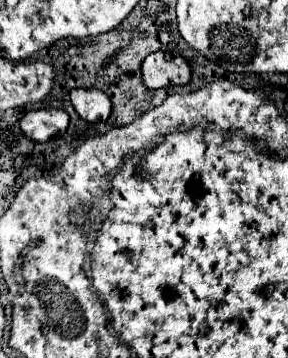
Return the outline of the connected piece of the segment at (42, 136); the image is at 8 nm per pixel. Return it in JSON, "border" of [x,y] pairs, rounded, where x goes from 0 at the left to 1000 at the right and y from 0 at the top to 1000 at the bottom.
{"border":[[[135,304],[135,310],[101,310],[73,338],[66,338],[80,372],[135,399],[170,394],[184,377],[226,372],[240,349],[240,321],[212,304]]]}

